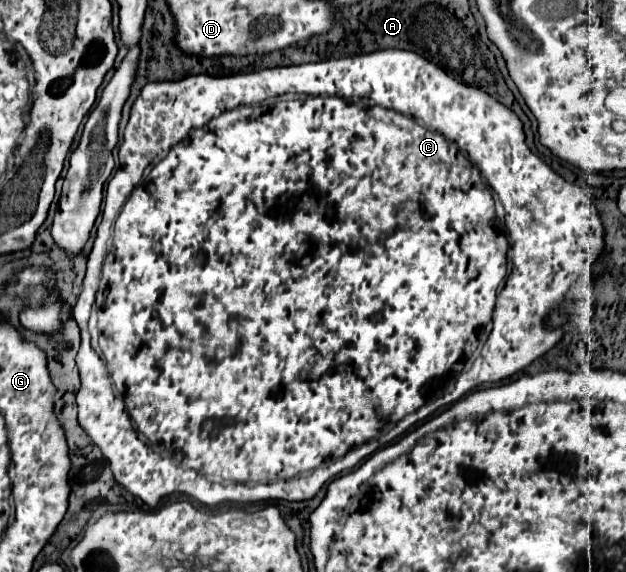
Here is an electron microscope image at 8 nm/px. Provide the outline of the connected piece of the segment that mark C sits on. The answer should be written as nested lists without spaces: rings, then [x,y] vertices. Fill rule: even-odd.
[[[381,49],[381,51],[373,51],[373,53],[365,53],[365,55],[357,55],[357,57],[345,57],[345,59],[329,59],[329,61],[319,61],[319,63],[303,63],[303,65],[291,65],[291,67],[273,67],[273,69],[261,69],[261,71],[253,71],[253,73],[239,73],[239,75],[225,75],[225,77],[211,77],[211,75],[191,75],[191,77],[185,77],[185,79],[181,79],[181,81],[169,81],[169,83],[147,83],[147,85],[145,85],[145,87],[143,87],[143,89],[141,89],[141,95],[139,95],[139,97],[137,97],[137,101],[135,101],[135,103],[133,103],[133,109],[131,109],[131,117],[129,117],[129,123],[127,123],[127,127],[125,127],[125,133],[123,133],[123,143],[121,143],[121,147],[119,147],[119,167],[117,167],[117,171],[115,171],[115,173],[113,173],[113,177],[111,177],[111,181],[109,181],[109,185],[107,185],[107,195],[105,195],[105,207],[103,207],[103,219],[101,219],[101,223],[99,223],[99,227],[97,227],[97,237],[95,237],[95,243],[93,243],[93,251],[91,251],[91,253],[89,253],[89,261],[87,261],[87,268],[86,268],[86,273],[85,273],[85,281],[83,281],[83,291],[81,291],[81,295],[79,295],[79,299],[77,299],[77,303],[75,303],[75,307],[73,307],[73,319],[75,319],[75,321],[77,321],[77,325],[79,325],[79,327],[81,327],[81,347],[79,347],[79,353],[77,353],[77,359],[75,359],[75,361],[77,361],[77,367],[79,367],[79,373],[81,373],[81,387],[79,387],[79,391],[77,391],[77,405],[79,405],[79,425],[81,425],[81,427],[83,427],[83,431],[85,431],[85,433],[87,433],[87,435],[89,435],[89,437],[91,437],[91,439],[93,439],[93,443],[95,443],[95,445],[97,445],[97,447],[99,447],[99,449],[101,449],[101,453],[103,453],[103,457],[105,457],[105,459],[107,459],[107,461],[109,461],[109,465],[111,465],[111,471],[113,471],[113,477],[115,477],[115,481],[117,481],[117,483],[119,483],[119,485],[123,485],[123,487],[125,487],[125,489],[127,489],[127,491],[129,491],[129,493],[131,493],[131,495],[135,495],[135,497],[139,497],[139,499],[141,499],[141,501],[143,501],[143,503],[147,503],[147,505],[149,505],[149,507],[155,507],[155,505],[157,505],[157,503],[159,503],[159,499],[161,499],[161,497],[165,497],[165,496],[167,496],[167,495],[171,495],[171,493],[175,493],[175,491],[177,491],[177,493],[181,493],[181,494],[183,494],[183,495],[185,495],[185,496],[188,496],[188,497],[189,497],[189,498],[191,498],[191,499],[194,499],[194,500],[197,500],[197,501],[201,501],[201,503],[202,503],[202,504],[203,504],[203,505],[205,505],[205,506],[208,506],[208,507],[216,507],[216,506],[219,506],[219,505],[221,505],[221,504],[222,504],[222,503],[225,503],[225,502],[227,502],[227,501],[228,501],[228,502],[233,502],[233,503],[255,503],[255,501],[265,501],[265,499],[283,499],[283,501],[307,501],[307,499],[313,499],[313,497],[315,497],[315,495],[317,495],[317,491],[319,491],[319,489],[321,489],[321,487],[323,487],[323,483],[327,483],[327,481],[329,481],[329,479],[333,479],[333,477],[337,477],[337,475],[341,475],[341,473],[343,473],[343,471],[349,471],[349,469],[323,469],[323,467],[325,467],[325,465],[323,465],[323,459],[343,459],[343,457],[347,457],[347,459],[365,459],[365,457],[369,457],[369,455],[371,455],[371,453],[373,453],[373,451],[377,451],[377,449],[381,449],[381,447],[383,447],[383,445],[387,445],[387,443],[391,443],[391,441],[393,441],[393,439],[395,439],[395,437],[399,437],[399,435],[403,435],[403,433],[405,433],[405,431],[407,431],[407,429],[409,429],[409,427],[413,427],[413,425],[415,425],[415,423],[419,423],[419,421],[423,421],[423,419],[427,419],[427,417],[430,417],[430,416],[431,416],[431,415],[432,415],[432,414],[433,414],[433,413],[435,413],[435,411],[437,411],[437,409],[439,409],[439,407],[445,407],[445,405],[451,405],[451,403],[455,403],[455,401],[459,401],[459,399],[461,399],[461,397],[463,397],[463,395],[467,395],[467,393],[469,393],[469,391],[471,391],[471,389],[475,389],[475,387],[479,387],[479,385],[483,385],[483,383],[493,383],[493,381],[501,381],[501,379],[505,379],[505,377],[511,377],[511,375],[513,375],[513,373],[517,373],[517,371],[519,371],[519,369],[523,369],[523,367],[527,367],[527,365],[529,365],[529,363],[532,363],[532,362],[533,362],[533,359],[535,359],[535,357],[541,357],[541,355],[544,355],[544,354],[545,354],[545,353],[547,353],[547,351],[549,351],[549,349],[551,349],[551,347],[553,347],[553,345],[555,345],[555,343],[559,343],[559,341],[561,341],[561,339],[563,339],[563,335],[565,335],[565,333],[569,333],[569,331],[573,331],[573,329],[585,329],[585,327],[586,327],[586,333],[590,333],[590,332],[591,332],[591,329],[593,329],[593,325],[592,325],[592,323],[593,323],[593,317],[595,317],[595,311],[597,311],[597,297],[595,297],[595,289],[593,289],[593,265],[595,265],[595,261],[597,261],[597,259],[599,259],[599,257],[601,257],[601,253],[603,253],[603,249],[605,249],[605,229],[603,229],[603,221],[601,221],[601,217],[599,217],[599,211],[597,211],[597,207],[595,207],[595,205],[593,205],[593,201],[591,201],[591,199],[589,199],[589,197],[587,197],[587,195],[585,195],[585,193],[583,193],[583,189],[581,189],[581,187],[579,187],[579,185],[573,185],[573,183],[567,183],[567,181],[565,181],[565,179],[563,179],[563,177],[559,177],[559,175],[557,175],[557,173],[555,173],[555,171],[553,171],[553,169],[551,169],[551,167],[549,167],[549,165],[545,165],[545,163],[543,163],[543,161],[541,161],[541,159],[539,159],[539,157],[537,157],[537,155],[533,155],[533,153],[531,153],[531,151],[529,151],[529,147],[527,147],[527,145],[525,145],[525,131],[523,131],[523,123],[521,123],[521,119],[519,119],[519,117],[517,117],[517,115],[515,115],[515,113],[513,113],[513,111],[511,111],[511,109],[507,109],[507,107],[505,107],[505,105],[501,105],[501,103],[499,103],[499,101],[495,101],[495,99],[493,99],[493,97],[491,97],[491,95],[489,95],[489,93],[485,93],[485,91],[481,91],[481,89],[477,89],[477,87],[469,87],[469,85],[463,85],[463,83],[457,83],[457,81],[455,81],[455,79],[451,79],[451,77],[449,77],[449,75],[447,75],[447,73],[445,73],[445,71],[443,71],[443,69],[439,69],[439,67],[437,67],[437,65],[433,65],[433,63],[429,63],[429,61],[427,61],[427,59],[423,59],[423,57],[421,57],[421,55],[417,55],[417,53],[413,53],[413,51],[403,51],[403,49]],[[510,247],[511,247],[511,259],[513,259],[513,267],[511,267],[511,275],[509,275],[509,279],[507,279],[507,283],[505,283],[505,287],[503,287],[503,291],[501,291],[501,293],[499,293],[499,297],[497,297],[497,287],[499,287],[499,285],[501,285],[501,281],[503,281],[503,277],[505,277],[505,271],[507,271],[507,259],[505,259],[505,257],[507,257],[507,249],[509,249],[509,248],[510,248]],[[571,284],[578,284],[578,289],[579,289],[579,290],[580,290],[580,292],[581,292],[581,299],[577,299],[577,300],[572,300],[572,299],[570,299],[570,298],[569,298],[569,290],[570,290],[570,289],[571,289]],[[97,289],[99,289],[99,293],[101,293],[101,295],[99,295],[99,297],[101,297],[101,299],[99,299],[99,311],[97,311],[97,315],[99,315],[99,323],[97,323],[97,329],[99,329],[99,333],[101,333],[101,335],[103,335],[103,337],[105,337],[105,339],[107,339],[107,343],[105,343],[105,345],[103,345],[103,347],[101,347],[101,349],[103,349],[103,359],[105,359],[105,361],[103,361],[103,359],[101,359],[101,357],[99,357],[99,355],[97,355],[97,351],[93,351],[93,347],[91,347],[91,343],[89,343],[89,341],[91,341],[91,335],[89,335],[89,331],[87,331],[87,319],[89,319],[89,313],[91,313],[91,307],[93,307],[93,305],[94,305],[94,303],[95,303],[95,297],[96,297],[96,293],[97,293]],[[553,313],[567,313],[567,323],[565,323],[565,325],[561,325],[561,327],[557,327],[557,329],[551,329],[551,327],[547,327],[547,319],[549,319],[549,317],[551,317],[551,315],[553,315]],[[491,315],[493,315],[493,329],[491,329],[491,335],[489,335],[489,339],[487,339],[487,341],[485,341],[485,345],[483,345],[483,349],[481,349],[481,353],[479,353],[479,357],[477,357],[477,359],[475,359],[475,361],[471,361],[471,357],[473,357],[473,353],[475,353],[475,351],[477,351],[477,347],[479,347],[479,343],[481,343],[481,335],[483,335],[483,331],[485,331],[485,327],[487,327],[487,323],[489,323],[489,319],[491,319]],[[435,393],[439,393],[439,397],[437,397],[437,399],[435,399],[435,401],[431,401],[431,397],[433,397],[433,395],[435,395]],[[385,425],[387,425],[387,427],[389,427],[389,425],[391,425],[391,431],[383,431],[383,435],[377,435],[377,433],[379,433],[379,431],[381,431],[381,429],[383,429],[383,427],[385,427]],[[135,427],[137,427],[137,431],[141,431],[141,433],[143,433],[143,435],[145,435],[145,437],[147,437],[147,439],[149,439],[149,441],[153,441],[153,443],[157,443],[157,445],[159,445],[159,449],[161,449],[161,453],[155,453],[155,451],[153,451],[153,449],[151,449],[151,447],[149,447],[149,445],[147,445],[147,443],[143,443],[143,441],[139,441],[139,437],[137,437],[137,431],[135,431]]]

